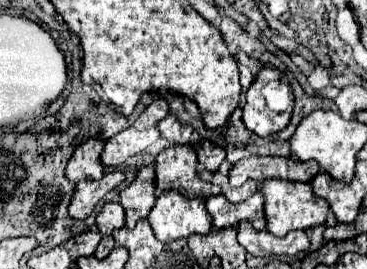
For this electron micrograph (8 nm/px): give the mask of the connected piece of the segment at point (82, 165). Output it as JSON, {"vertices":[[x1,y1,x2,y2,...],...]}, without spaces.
{"vertices":[[87,139,85,143,77,145,75,153,71,155,65,175,71,183,79,183,83,179,101,179,103,177,103,163,101,163,101,151,103,151,101,139]]}

